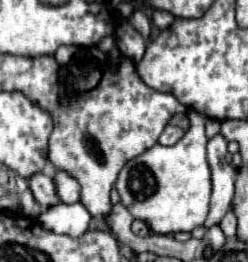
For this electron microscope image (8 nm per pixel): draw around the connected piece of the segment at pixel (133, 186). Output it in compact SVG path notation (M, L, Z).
M188 109L186 115L190 119L190 127L176 145L154 145L140 157L128 161L116 179L122 205L134 219L146 221L152 233L170 235L192 231L204 225L210 211L212 173L206 159L206 117L194 109Z

